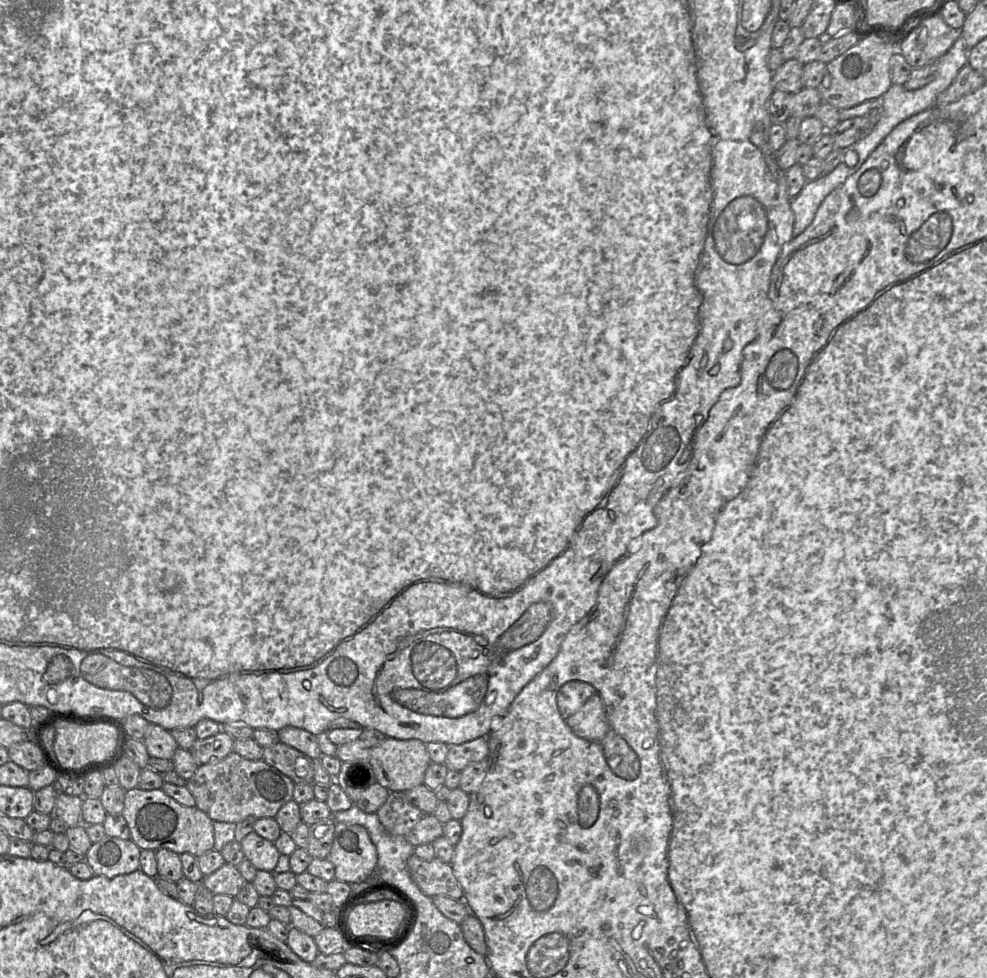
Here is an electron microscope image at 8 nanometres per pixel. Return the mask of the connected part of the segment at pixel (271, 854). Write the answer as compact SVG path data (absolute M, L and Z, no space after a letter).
M252 831L246 835L240 843L245 858L248 859L257 870L273 873L281 855L274 842Z

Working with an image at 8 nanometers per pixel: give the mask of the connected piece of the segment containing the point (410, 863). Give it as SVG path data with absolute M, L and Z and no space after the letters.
M413 853L407 860L407 869L413 881L427 896L445 895L463 900L463 891L451 864L436 857L426 861Z

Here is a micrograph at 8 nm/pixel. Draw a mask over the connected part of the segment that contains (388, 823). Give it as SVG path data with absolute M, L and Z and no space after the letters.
M399 791L390 792L376 814L386 832L405 837L425 815L404 792Z

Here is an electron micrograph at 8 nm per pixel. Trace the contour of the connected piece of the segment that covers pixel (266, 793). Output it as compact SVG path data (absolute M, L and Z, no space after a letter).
M234 751L217 762L199 765L193 776L186 781L186 787L193 795L195 806L212 821L237 824L245 819L275 818L278 811L293 799L295 783L263 759L250 760Z

